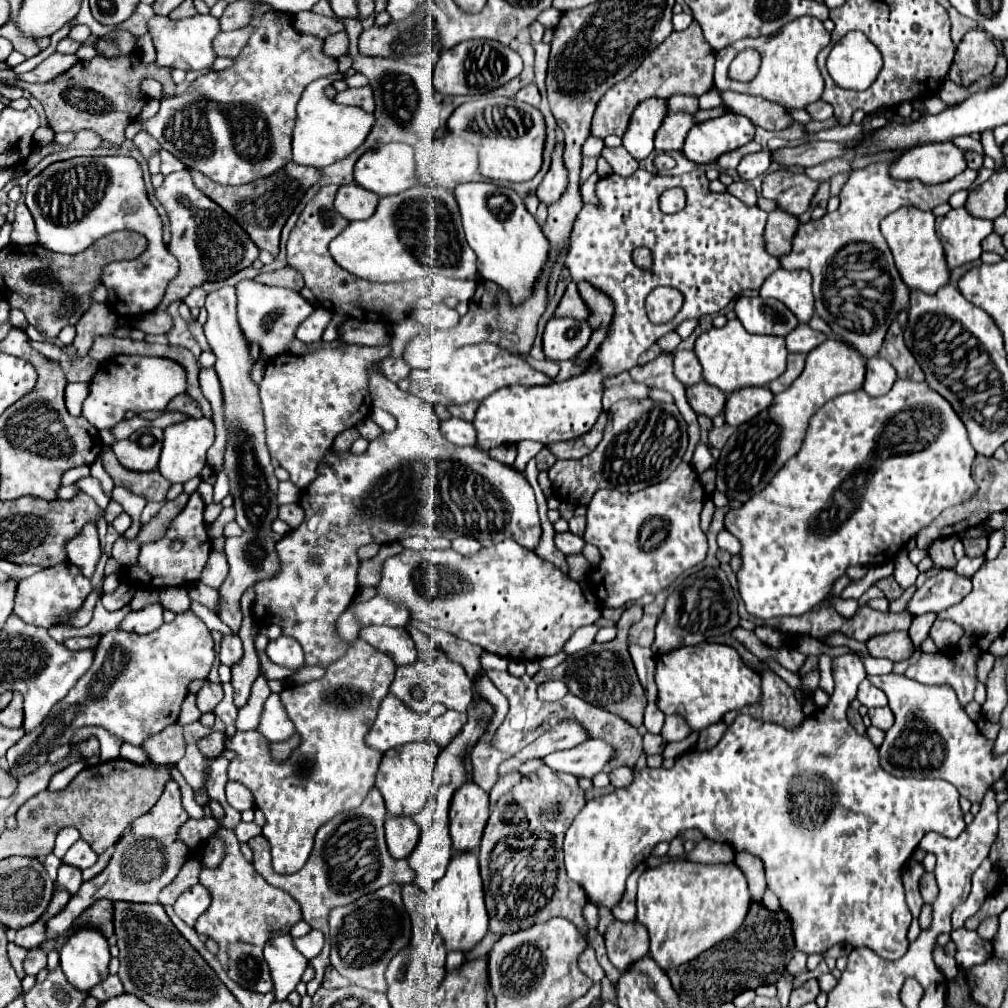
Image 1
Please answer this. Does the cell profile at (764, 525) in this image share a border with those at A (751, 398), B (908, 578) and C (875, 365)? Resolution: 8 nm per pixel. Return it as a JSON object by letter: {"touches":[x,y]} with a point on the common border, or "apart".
{"A":"apart","B":{"touches":[898,554]},"C":{"touches":[879,395]}}

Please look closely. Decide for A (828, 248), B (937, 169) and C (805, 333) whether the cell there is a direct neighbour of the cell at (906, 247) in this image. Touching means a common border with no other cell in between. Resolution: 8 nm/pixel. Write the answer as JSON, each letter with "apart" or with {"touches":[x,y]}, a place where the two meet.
{"A":{"touches":[888,244]},"B":"apart","C":"apart"}

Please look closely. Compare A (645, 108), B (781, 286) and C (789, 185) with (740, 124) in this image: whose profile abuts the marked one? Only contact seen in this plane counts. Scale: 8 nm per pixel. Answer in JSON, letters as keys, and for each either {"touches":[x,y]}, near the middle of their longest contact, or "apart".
{"A":"apart","B":"apart","C":"apart"}

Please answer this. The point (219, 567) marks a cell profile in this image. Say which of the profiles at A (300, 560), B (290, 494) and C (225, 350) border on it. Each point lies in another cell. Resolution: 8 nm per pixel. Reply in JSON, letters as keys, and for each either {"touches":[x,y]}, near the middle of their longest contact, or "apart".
{"A":"apart","B":"apart","C":{"touches":[228,570]}}

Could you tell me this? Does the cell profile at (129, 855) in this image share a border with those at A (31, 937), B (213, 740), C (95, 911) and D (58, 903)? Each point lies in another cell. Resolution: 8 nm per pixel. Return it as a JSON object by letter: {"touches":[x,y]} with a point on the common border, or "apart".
{"A":{"touches":[44,928]},"B":"apart","C":{"touches":[90,906]},"D":{"touches":[62,908]}}

